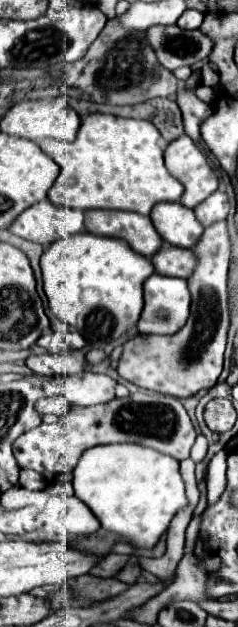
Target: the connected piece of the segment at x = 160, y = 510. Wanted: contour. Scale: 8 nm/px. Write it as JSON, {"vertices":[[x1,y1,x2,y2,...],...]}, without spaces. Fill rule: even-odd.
{"vertices":[[119,443,119,445,97,445,93,449,83,451,75,471,75,495,93,511,93,515,99,519,101,527,105,531,117,533,121,537,127,537,135,547,139,549,151,549,157,545,159,537,169,529,169,523,181,507,185,507,187,495,185,485,179,473,179,461,159,453,155,449,149,449,139,443]]}

